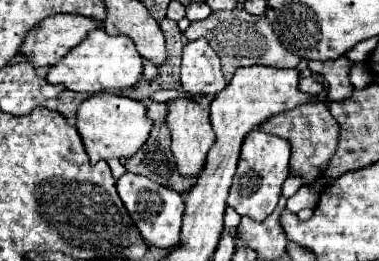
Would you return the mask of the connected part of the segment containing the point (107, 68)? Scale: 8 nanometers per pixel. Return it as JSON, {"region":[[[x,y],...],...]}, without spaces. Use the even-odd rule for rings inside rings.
{"region":[[[103,27],[91,31],[85,41],[73,47],[59,63],[55,63],[47,75],[49,83],[61,83],[71,91],[103,93],[133,87],[143,75],[143,59],[137,53],[133,41],[125,35],[107,35]]]}

